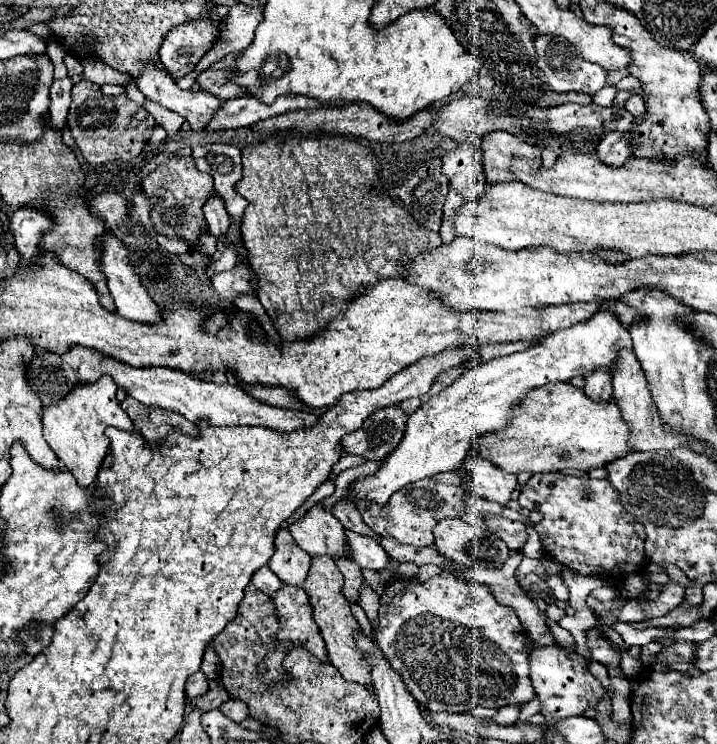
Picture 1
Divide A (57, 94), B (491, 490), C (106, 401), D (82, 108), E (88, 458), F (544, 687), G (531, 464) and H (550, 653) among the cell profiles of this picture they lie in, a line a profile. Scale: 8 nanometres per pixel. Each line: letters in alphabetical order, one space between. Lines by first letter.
A
B
C E
D
F H
G

